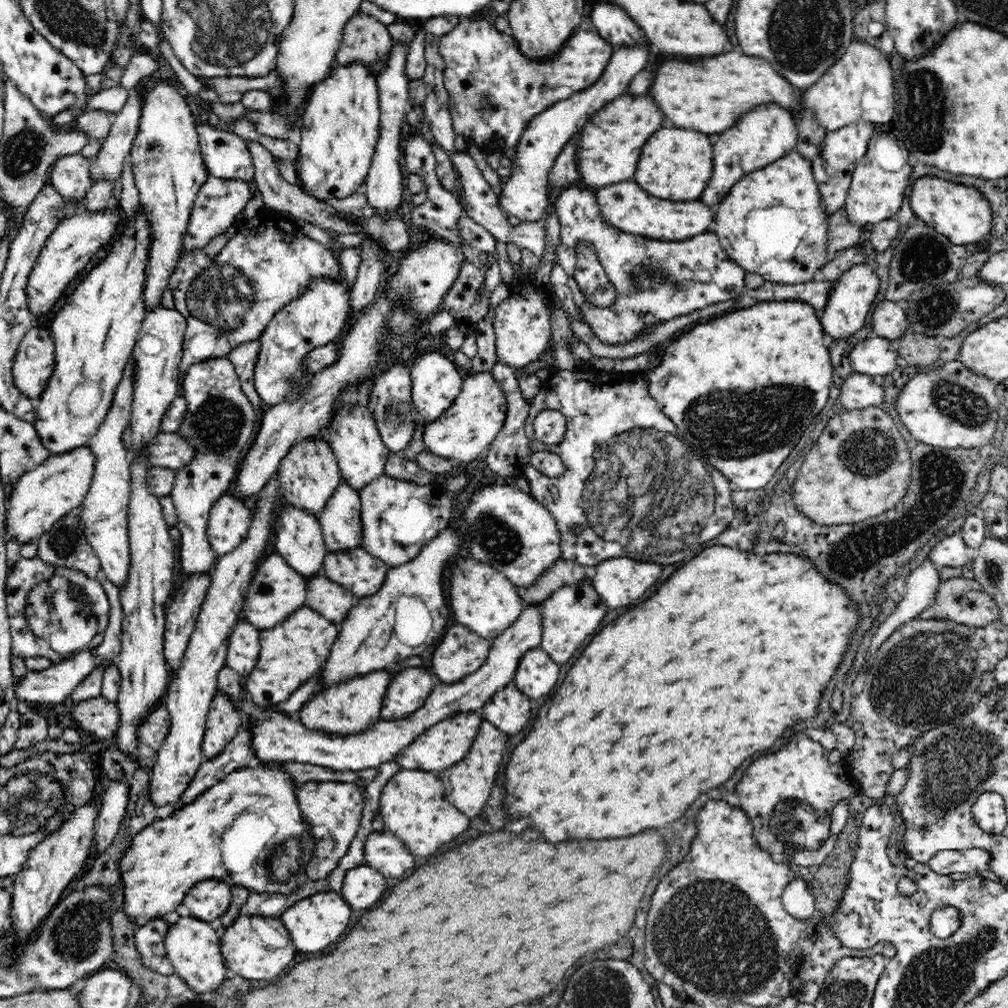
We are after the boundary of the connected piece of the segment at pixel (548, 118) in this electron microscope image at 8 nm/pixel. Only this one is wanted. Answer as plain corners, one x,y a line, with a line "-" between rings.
618,46
612,53
610,62
604,68
602,76
584,90
575,92
570,98
560,100
554,103
548,110
538,113
530,124
522,132
520,144
517,144
516,150
516,168
512,178
504,184
502,196
500,196
499,210
504,210
503,215
512,214
520,218
522,222
539,222
547,218
546,208
549,200
547,190
544,190
544,184
548,189
548,173
554,168
557,157
561,155
566,143
578,134
589,118
614,100
624,90
628,88
628,82
642,70
646,68
650,58
650,50
646,48
634,48
628,46

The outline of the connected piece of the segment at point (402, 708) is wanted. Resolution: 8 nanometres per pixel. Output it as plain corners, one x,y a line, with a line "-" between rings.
408,668
392,672
381,708
382,719
400,720
426,703
437,679
426,668

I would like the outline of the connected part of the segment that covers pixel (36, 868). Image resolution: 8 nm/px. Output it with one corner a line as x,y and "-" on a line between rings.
95,794
88,803
76,808
69,822
60,830
38,843
28,854
22,870
13,875
14,891
11,896
12,920
16,926
18,942
28,940
36,932
38,924
49,916
54,907
62,900
62,892
74,876
82,870
90,854
90,846
95,839
95,822
98,818
99,800

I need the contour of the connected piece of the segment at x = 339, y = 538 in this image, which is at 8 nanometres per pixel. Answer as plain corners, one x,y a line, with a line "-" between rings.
343,479
317,516
327,552
361,546
361,498
359,491

